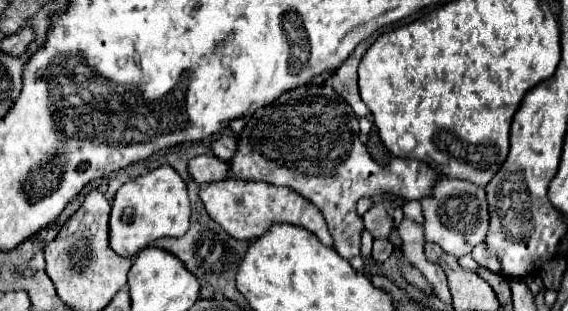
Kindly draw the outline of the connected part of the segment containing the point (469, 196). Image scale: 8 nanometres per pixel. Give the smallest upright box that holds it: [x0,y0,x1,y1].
[421,177,489,257]

